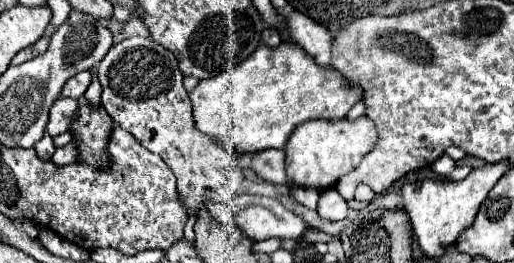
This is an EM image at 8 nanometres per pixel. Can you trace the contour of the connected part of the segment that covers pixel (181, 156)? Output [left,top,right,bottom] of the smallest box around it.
[98,37,240,215]

